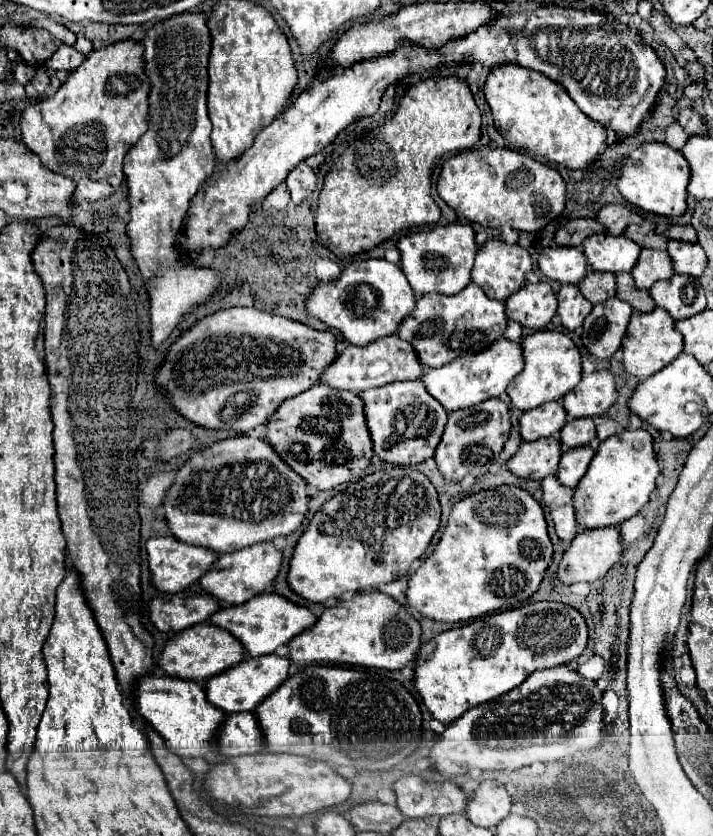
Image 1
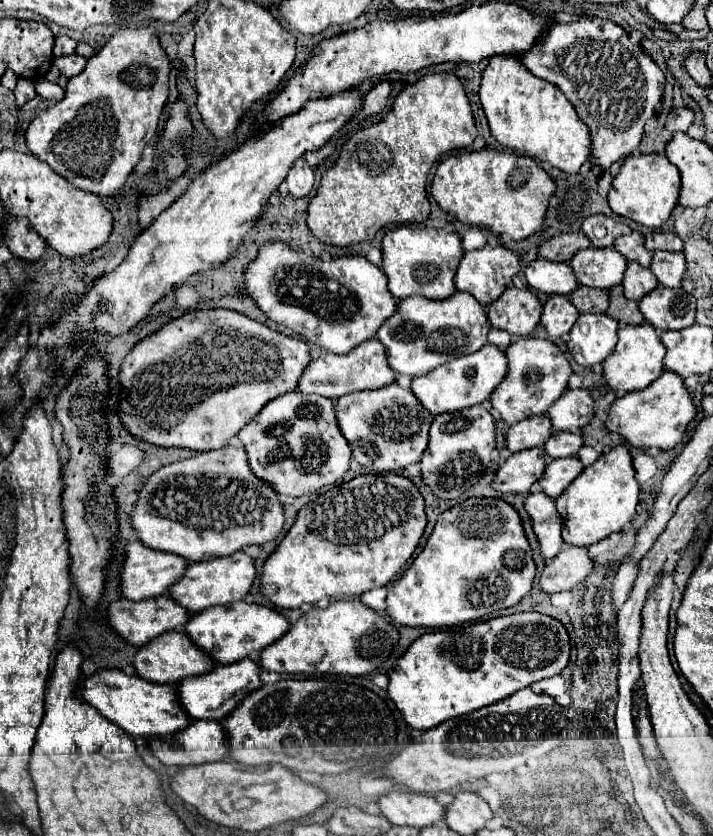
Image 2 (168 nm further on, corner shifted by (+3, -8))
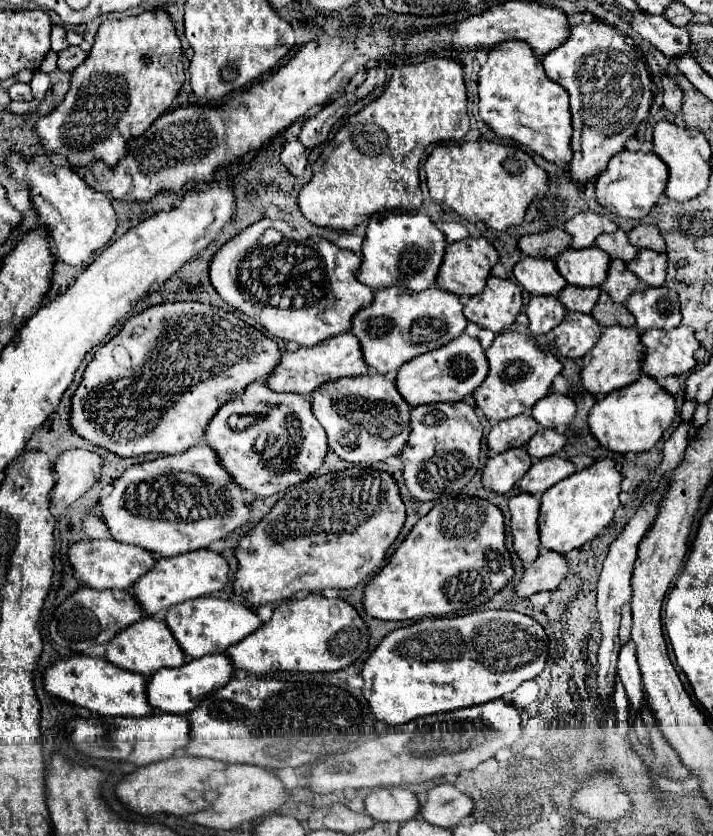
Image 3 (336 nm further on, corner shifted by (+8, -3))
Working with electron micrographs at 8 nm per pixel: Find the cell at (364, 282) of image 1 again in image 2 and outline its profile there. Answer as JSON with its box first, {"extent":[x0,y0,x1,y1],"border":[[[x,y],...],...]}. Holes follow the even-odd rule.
{"extent":[243,240,397,354],"border":[[[281,240],[265,242],[259,248],[257,258],[251,260],[251,264],[247,264],[243,278],[245,278],[247,296],[255,300],[257,308],[267,318],[271,318],[273,322],[281,326],[291,328],[295,334],[303,336],[307,342],[317,344],[323,350],[333,354],[347,354],[349,350],[353,350],[353,346],[373,338],[377,332],[377,326],[381,326],[397,310],[397,298],[389,294],[387,278],[383,270],[367,262],[363,256],[341,256],[341,258],[321,260]]]}

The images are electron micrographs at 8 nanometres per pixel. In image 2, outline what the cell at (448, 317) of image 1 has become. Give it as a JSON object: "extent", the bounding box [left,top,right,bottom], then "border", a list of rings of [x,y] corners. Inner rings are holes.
{"extent":[375,292,491,376],"border":[[[455,292],[445,300],[429,300],[423,296],[399,300],[397,312],[385,320],[375,338],[383,342],[389,366],[393,366],[395,372],[421,376],[453,358],[479,350],[487,344],[489,330],[491,326],[483,306],[473,296]]]}

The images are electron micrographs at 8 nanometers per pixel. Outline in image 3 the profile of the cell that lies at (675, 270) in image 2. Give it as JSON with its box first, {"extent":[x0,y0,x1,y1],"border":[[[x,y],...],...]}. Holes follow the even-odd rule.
{"extent":[628,249,668,287],"border":[[[640,249],[636,259],[628,263],[628,269],[650,287],[664,285],[666,267],[668,267],[666,253],[656,253],[652,249]]]}

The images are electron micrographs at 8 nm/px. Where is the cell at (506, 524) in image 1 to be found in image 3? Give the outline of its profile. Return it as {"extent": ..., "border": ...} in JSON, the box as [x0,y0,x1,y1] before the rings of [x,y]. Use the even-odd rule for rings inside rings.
{"extent":[364,495,514,621],"border":[[[458,495],[442,499],[434,509],[422,517],[410,535],[392,555],[390,563],[366,585],[364,609],[368,615],[384,621],[408,621],[426,617],[444,617],[452,613],[470,613],[492,599],[514,577],[512,557],[506,549],[504,513],[486,499]]]}

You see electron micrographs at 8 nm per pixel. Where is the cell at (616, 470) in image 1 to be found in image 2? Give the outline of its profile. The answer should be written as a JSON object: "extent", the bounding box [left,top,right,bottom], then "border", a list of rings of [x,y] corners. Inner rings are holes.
{"extent":[555,446,639,546],"border":[[[625,446],[599,456],[599,460],[583,470],[555,500],[555,508],[563,518],[563,542],[571,546],[591,546],[599,540],[621,532],[633,516],[639,502],[639,484],[631,466],[631,454]]]}

